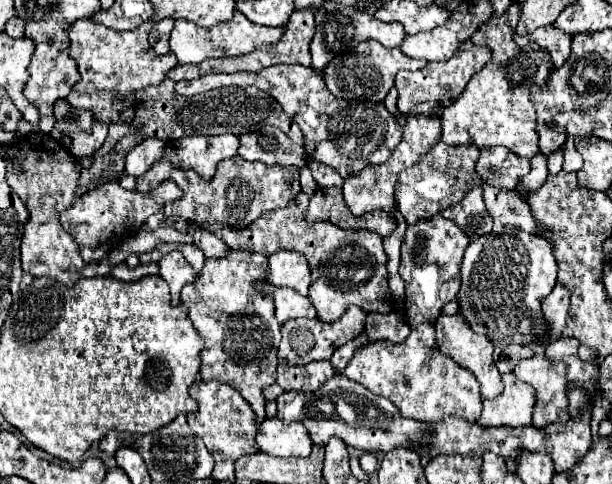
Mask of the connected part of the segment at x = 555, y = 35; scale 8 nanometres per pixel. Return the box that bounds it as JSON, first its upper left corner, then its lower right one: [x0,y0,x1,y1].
[514,26,572,66]

